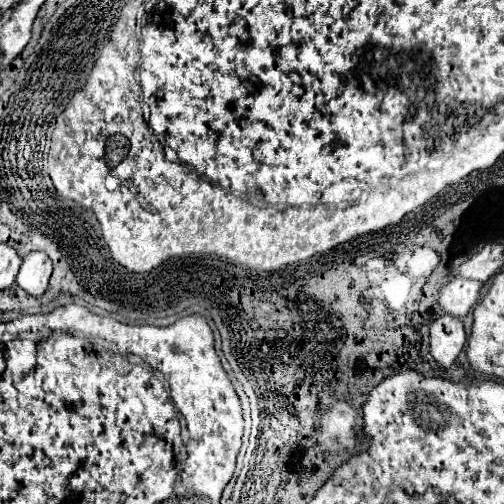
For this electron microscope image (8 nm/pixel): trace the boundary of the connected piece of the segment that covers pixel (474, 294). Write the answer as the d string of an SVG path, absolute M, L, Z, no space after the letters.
M454 277L450 283L446 283L440 289L438 305L444 313L464 319L468 315L468 311L476 305L482 287L484 287L484 283L480 283L480 281L468 281L462 277Z

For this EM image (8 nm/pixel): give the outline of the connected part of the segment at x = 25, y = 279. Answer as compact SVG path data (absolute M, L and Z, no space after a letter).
M30 253L24 257L16 283L32 297L42 297L48 289L48 279L52 275L52 261L46 253Z

